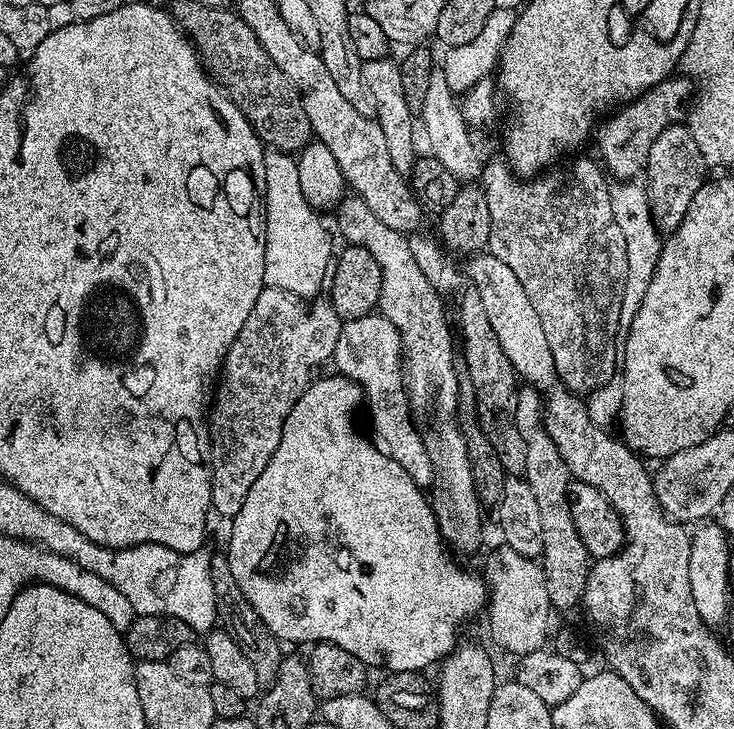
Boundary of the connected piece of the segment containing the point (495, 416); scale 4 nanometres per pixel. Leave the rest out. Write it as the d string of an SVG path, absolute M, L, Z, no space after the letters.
M465 287L464 297L460 300L460 326L464 338L462 344L462 364L468 367L466 379L474 386L476 399L476 420L480 423L482 434L490 438L490 446L494 446L494 454L502 462L505 473L523 474L526 470L526 446L516 428L516 393L518 377L512 363L502 354L502 346L498 346L498 338L494 338L494 330L490 326L490 318L486 318L486 310L482 310L482 298L474 287Z

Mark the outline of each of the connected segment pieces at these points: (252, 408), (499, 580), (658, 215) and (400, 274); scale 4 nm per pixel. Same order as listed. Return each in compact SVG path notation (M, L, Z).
M265 287L258 294L258 302L254 302L254 310L250 310L250 318L246 318L246 326L242 326L242 330L238 334L238 338L234 342L234 346L230 346L228 357L224 360L222 369L222 384L224 380L224 388L217 387L214 392L214 399L211 401L210 408L218 408L218 416L230 416L230 422L234 418L240 418L240 426L242 428L252 428L252 430L266 430L266 436L274 436L274 434L282 434L278 432L278 426L284 426L286 422L286 414L290 414L290 410L294 410L294 402L298 402L298 398L302 398L304 391L308 389L310 383L310 375L308 371L316 368L319 364L329 363L336 349L338 342L338 334L340 333L340 320L338 314L335 313L334 306L329 302L318 303L315 299L304 299L288 293L286 290L278 288Z
M501 543L499 547L489 554L488 561L484 564L483 575L488 585L486 617L488 616L488 628L492 631L493 638L506 651L513 652L513 657L519 658L537 652L549 643L548 623L551 622L552 616L554 617L554 609L550 602L550 594L546 594L546 574L543 567L536 560L518 554L518 550L514 550L508 544Z
M687 123L671 124L658 138L654 138L654 146L650 146L650 154L646 165L646 187L648 199L652 201L652 219L661 229L671 230L679 226L690 202L694 202L694 194L706 183L706 165L700 149L701 141L697 133Z
M345 195L334 215L345 241L370 250L378 266L382 266L382 294L378 312L396 327L400 335L408 409L412 412L412 421L416 423L432 463L434 479L430 503L440 527L440 538L453 553L476 552L484 536L484 520L480 517L480 493L470 464L470 454L466 450L466 438L456 415L462 376L456 373L458 348L452 345L454 328L448 325L444 300L436 293L437 285L430 283L426 274L422 274L418 262L414 262L409 237L405 233L390 230L390 226L380 221L378 214L374 214L374 210L370 210L360 196Z

